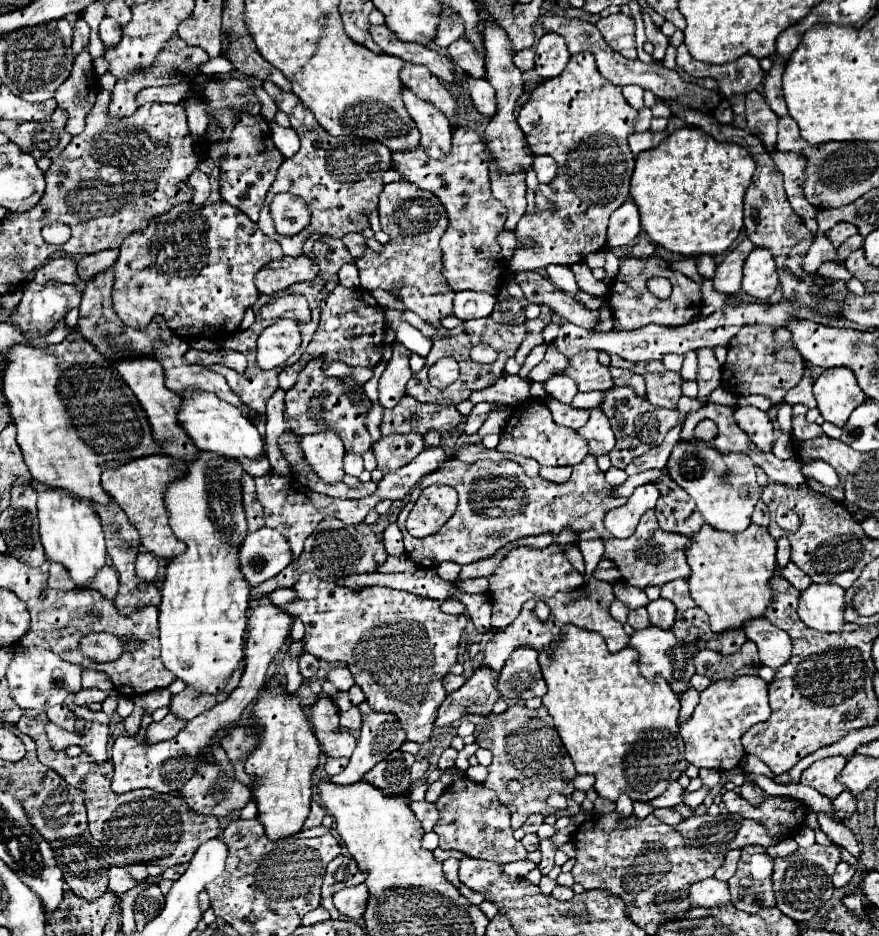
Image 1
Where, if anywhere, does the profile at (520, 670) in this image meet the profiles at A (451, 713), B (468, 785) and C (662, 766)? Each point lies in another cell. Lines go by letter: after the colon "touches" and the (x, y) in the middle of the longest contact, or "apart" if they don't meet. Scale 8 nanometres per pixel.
A: touches (496, 684)
B: apart
C: touches (542, 675)

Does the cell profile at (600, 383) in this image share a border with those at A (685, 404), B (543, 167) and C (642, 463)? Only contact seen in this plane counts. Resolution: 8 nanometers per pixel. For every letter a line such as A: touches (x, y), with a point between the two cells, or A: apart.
A: apart
B: apart
C: apart

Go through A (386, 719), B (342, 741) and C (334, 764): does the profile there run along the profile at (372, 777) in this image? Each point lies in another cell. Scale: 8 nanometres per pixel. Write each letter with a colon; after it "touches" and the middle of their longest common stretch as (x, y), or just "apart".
A: touches (378, 761)
B: apart
C: apart

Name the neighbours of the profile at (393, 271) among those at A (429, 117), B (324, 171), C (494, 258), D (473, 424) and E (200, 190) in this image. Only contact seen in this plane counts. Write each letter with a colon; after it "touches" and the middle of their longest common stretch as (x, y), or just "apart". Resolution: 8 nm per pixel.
A: apart
B: touches (379, 197)
C: touches (444, 230)
D: apart
E: apart

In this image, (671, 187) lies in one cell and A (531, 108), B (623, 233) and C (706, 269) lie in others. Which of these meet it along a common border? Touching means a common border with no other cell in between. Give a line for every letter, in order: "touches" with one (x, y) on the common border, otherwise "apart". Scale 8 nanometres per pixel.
A: touches (631, 176)
B: touches (638, 211)
C: touches (705, 254)

